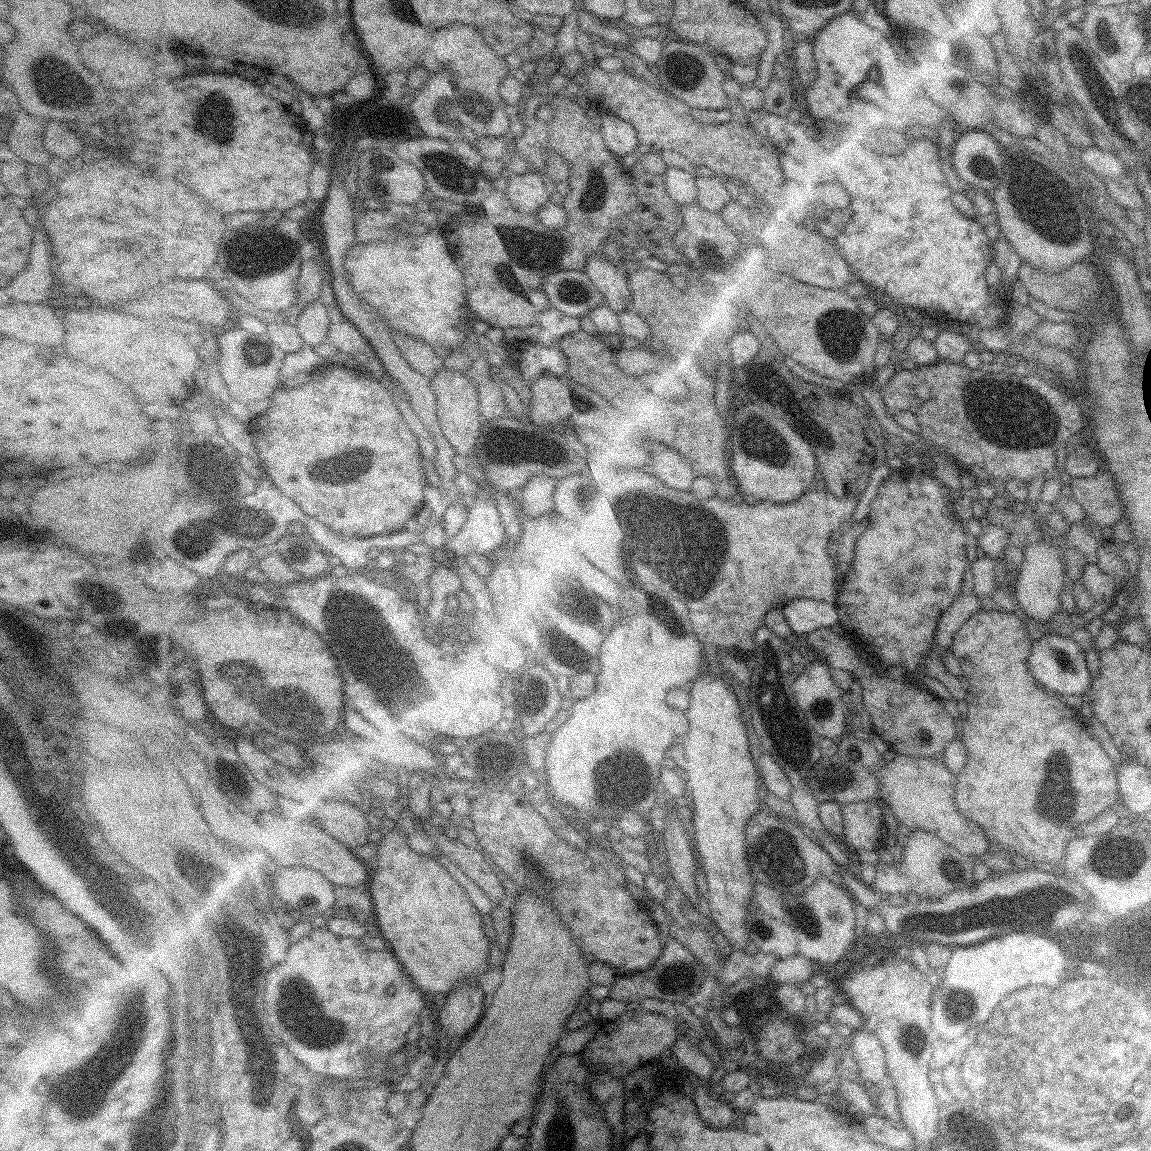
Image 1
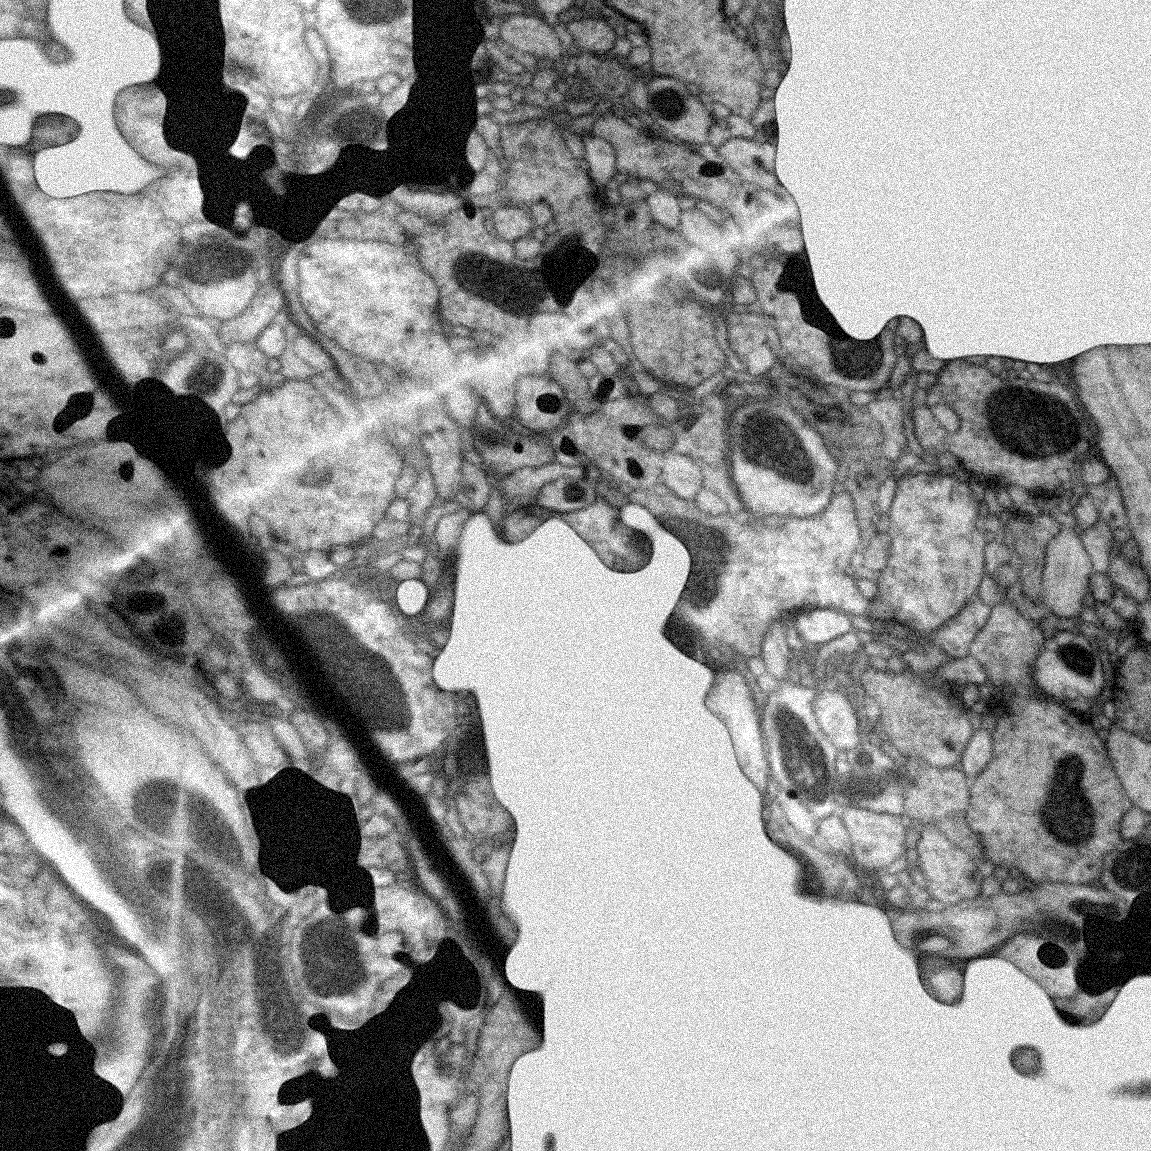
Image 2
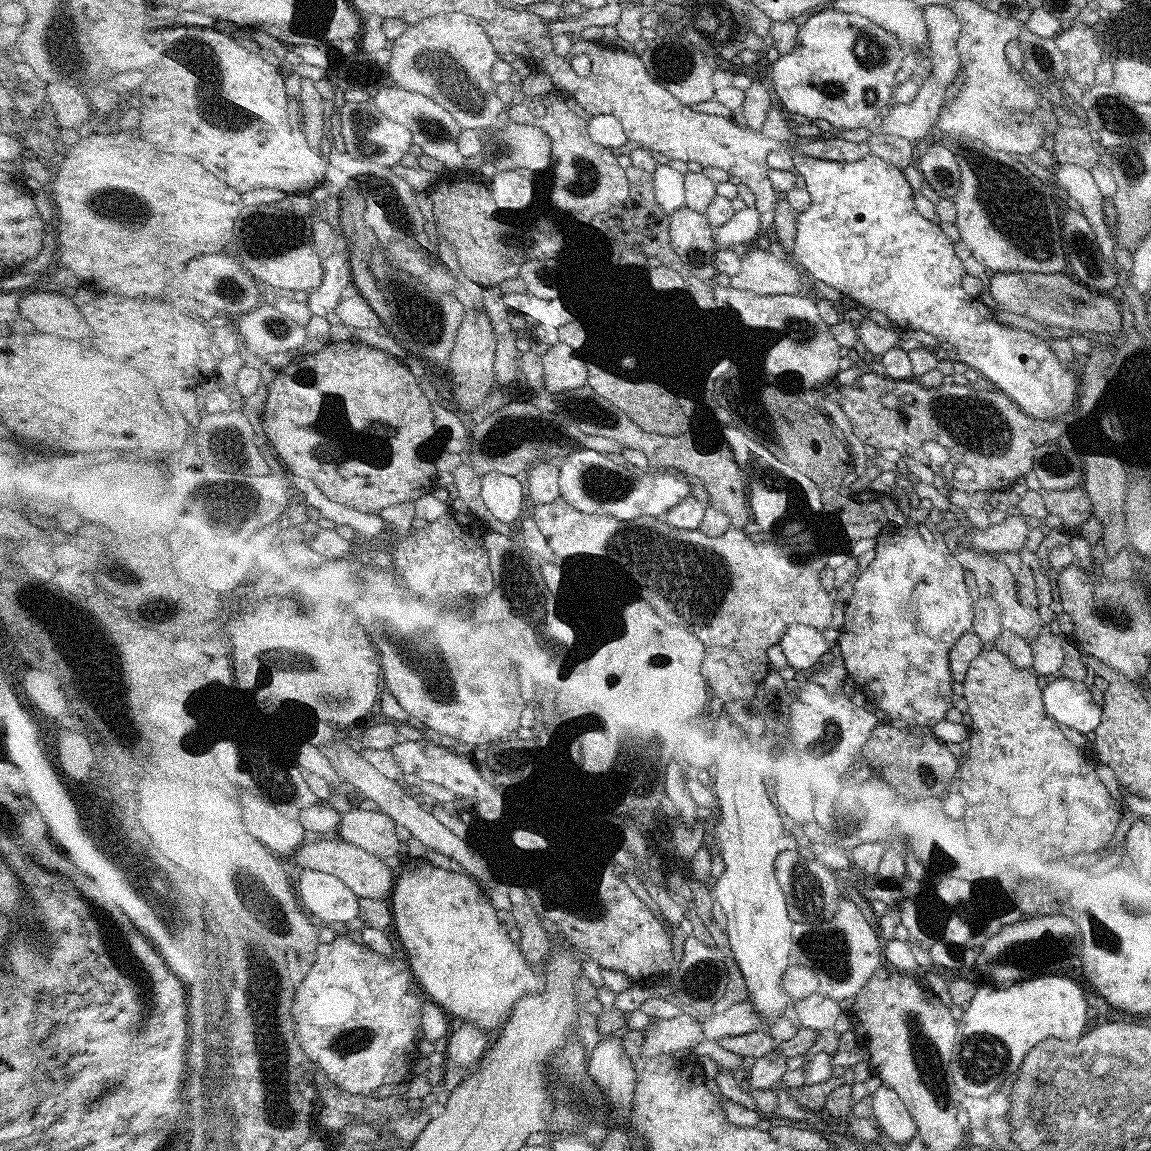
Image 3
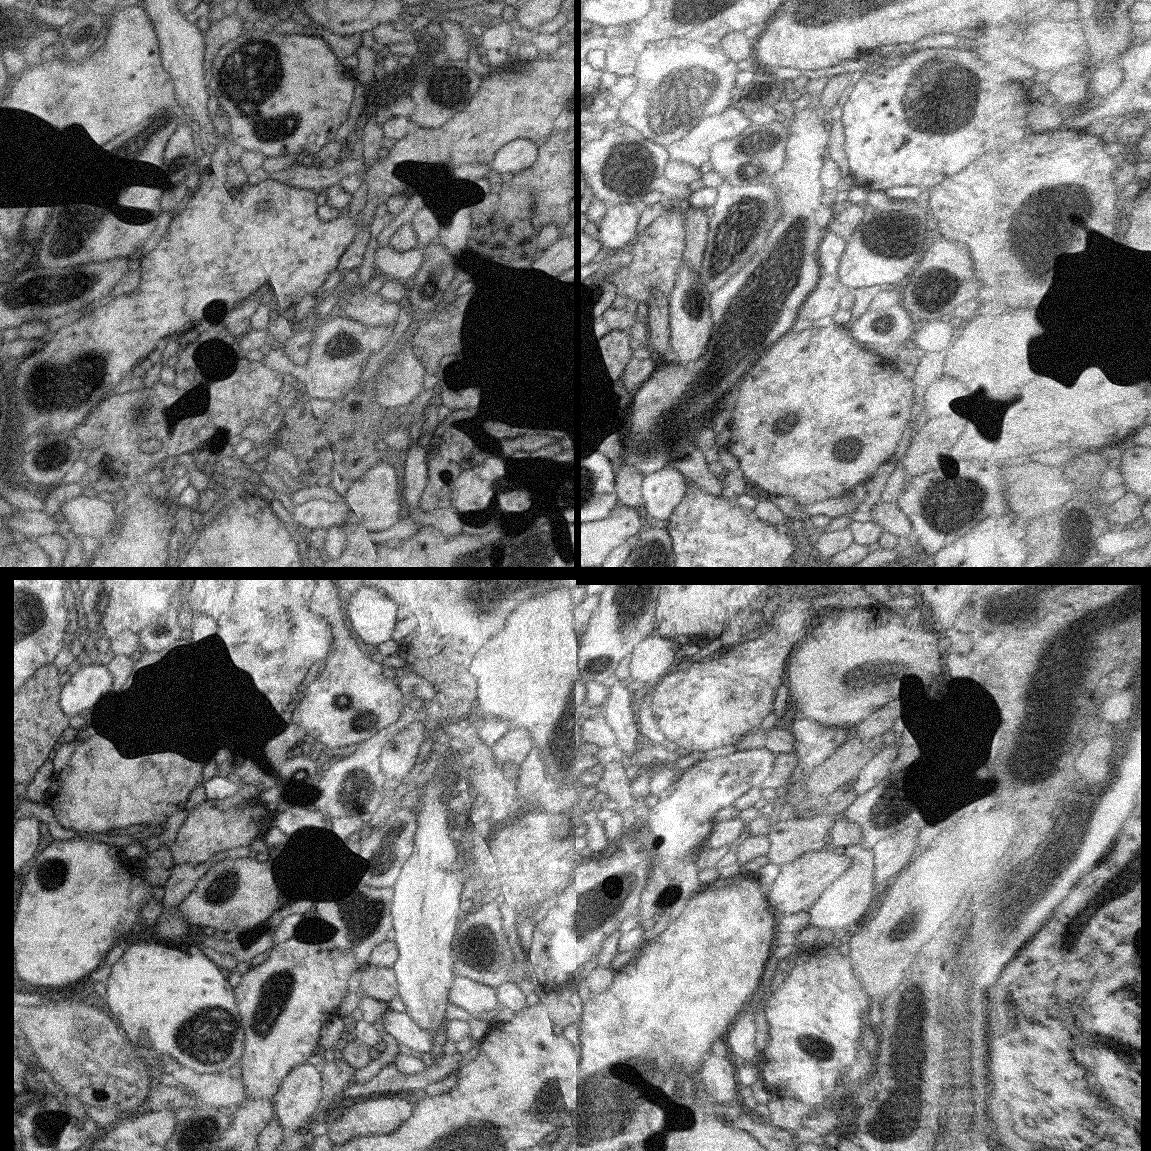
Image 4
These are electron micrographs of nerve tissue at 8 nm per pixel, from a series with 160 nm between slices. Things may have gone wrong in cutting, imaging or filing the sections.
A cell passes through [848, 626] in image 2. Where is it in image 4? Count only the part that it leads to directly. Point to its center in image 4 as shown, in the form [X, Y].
[371, 616]

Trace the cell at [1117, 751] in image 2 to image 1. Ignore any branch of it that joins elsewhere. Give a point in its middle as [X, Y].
[1138, 794]

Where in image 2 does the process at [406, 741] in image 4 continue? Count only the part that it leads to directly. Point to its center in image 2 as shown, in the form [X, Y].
[806, 823]

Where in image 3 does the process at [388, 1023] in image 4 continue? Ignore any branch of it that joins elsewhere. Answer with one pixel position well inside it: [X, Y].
[769, 1070]

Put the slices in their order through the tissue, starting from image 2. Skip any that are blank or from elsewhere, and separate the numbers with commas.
2, 1, 3, 4

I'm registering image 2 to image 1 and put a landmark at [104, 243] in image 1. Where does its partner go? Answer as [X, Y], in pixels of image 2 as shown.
[57, 255]

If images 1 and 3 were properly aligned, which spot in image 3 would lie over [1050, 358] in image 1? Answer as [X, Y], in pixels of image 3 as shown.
[1017, 370]

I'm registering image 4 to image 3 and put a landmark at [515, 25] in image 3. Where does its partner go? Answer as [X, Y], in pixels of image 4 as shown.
[616, 48]

